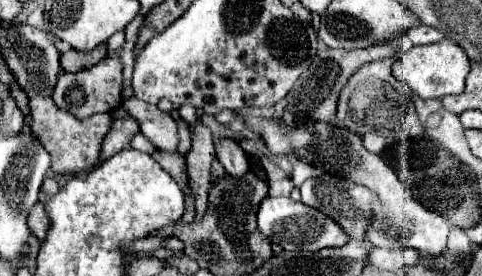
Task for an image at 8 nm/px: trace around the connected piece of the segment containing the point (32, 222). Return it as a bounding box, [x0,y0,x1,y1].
[28,203,48,241]

